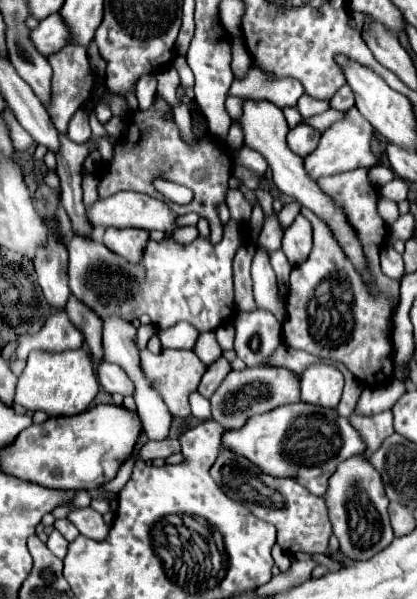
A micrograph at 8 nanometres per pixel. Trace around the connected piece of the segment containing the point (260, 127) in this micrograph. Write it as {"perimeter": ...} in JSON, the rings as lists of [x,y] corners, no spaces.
{"perimeter":[[[246,99],[244,105],[242,105],[242,117],[240,117],[236,123],[242,127],[244,145],[250,147],[250,149],[254,149],[254,151],[260,149],[258,153],[268,161],[268,165],[270,165],[270,169],[272,169],[272,173],[274,173],[272,179],[274,179],[276,187],[278,187],[282,193],[290,195],[292,199],[300,201],[304,207],[308,207],[308,209],[312,209],[314,213],[318,213],[318,217],[322,217],[322,219],[330,225],[330,229],[334,229],[334,235],[338,237],[338,241],[340,241],[340,245],[344,247],[346,255],[348,255],[348,257],[354,261],[354,265],[362,271],[362,267],[366,265],[366,263],[364,263],[364,255],[362,255],[362,247],[360,247],[360,243],[358,243],[352,227],[346,223],[346,217],[344,217],[342,209],[340,209],[330,197],[326,197],[326,195],[320,191],[320,187],[316,185],[316,181],[312,181],[312,179],[308,177],[308,173],[304,171],[304,159],[298,157],[296,153],[292,153],[290,147],[288,147],[288,143],[286,143],[286,133],[288,133],[290,127],[288,127],[288,123],[286,123],[286,119],[284,119],[284,115],[282,115],[282,109],[278,109],[276,105],[270,105],[270,101]]]}

